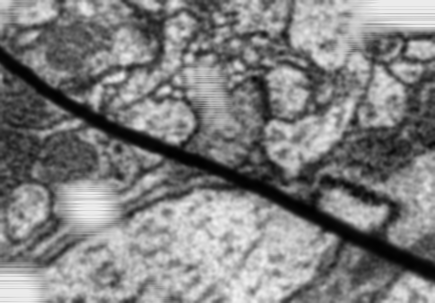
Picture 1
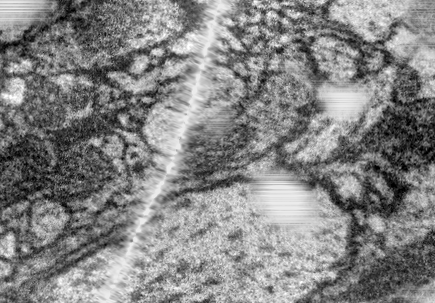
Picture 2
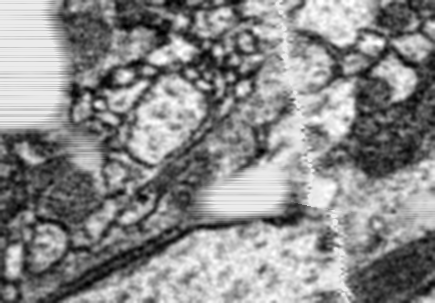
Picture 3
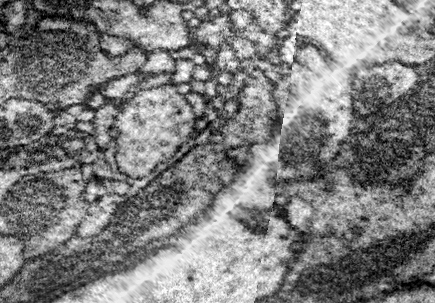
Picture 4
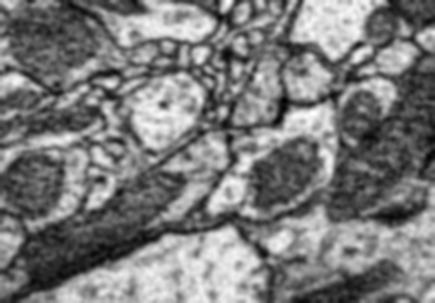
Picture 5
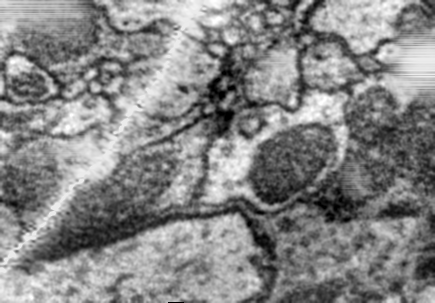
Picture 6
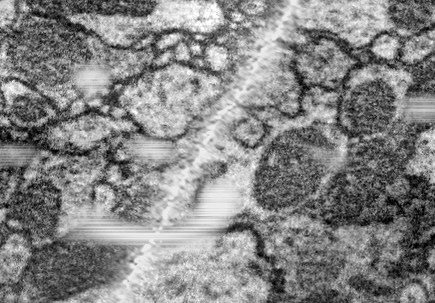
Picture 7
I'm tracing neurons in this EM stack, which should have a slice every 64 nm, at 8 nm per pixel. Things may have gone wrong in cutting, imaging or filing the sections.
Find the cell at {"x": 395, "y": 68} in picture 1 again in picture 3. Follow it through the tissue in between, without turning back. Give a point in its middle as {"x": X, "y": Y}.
{"x": 415, "y": 47}

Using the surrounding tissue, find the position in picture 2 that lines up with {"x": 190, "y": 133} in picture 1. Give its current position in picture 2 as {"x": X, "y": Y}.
{"x": 244, "y": 98}

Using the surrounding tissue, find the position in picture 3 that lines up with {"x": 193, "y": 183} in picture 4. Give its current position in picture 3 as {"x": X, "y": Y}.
{"x": 210, "y": 165}

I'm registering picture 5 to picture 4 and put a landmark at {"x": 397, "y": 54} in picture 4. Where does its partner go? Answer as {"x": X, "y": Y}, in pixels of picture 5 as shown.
{"x": 378, "y": 66}

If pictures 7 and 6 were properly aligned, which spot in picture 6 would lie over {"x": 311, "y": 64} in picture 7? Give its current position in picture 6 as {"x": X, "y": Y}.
{"x": 316, "y": 65}

